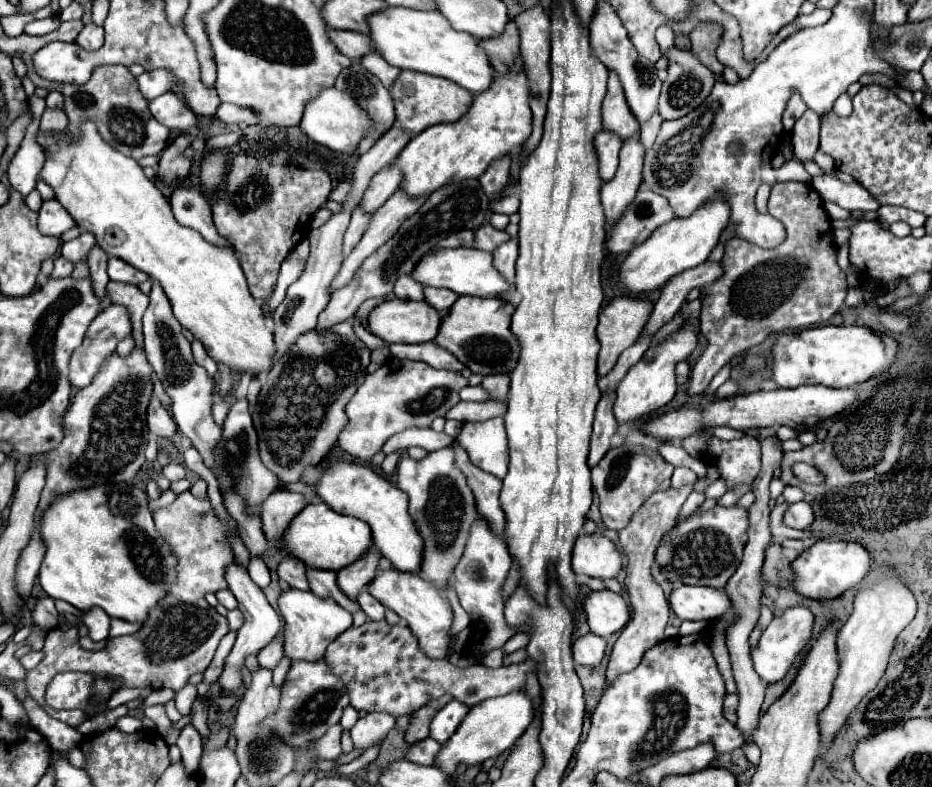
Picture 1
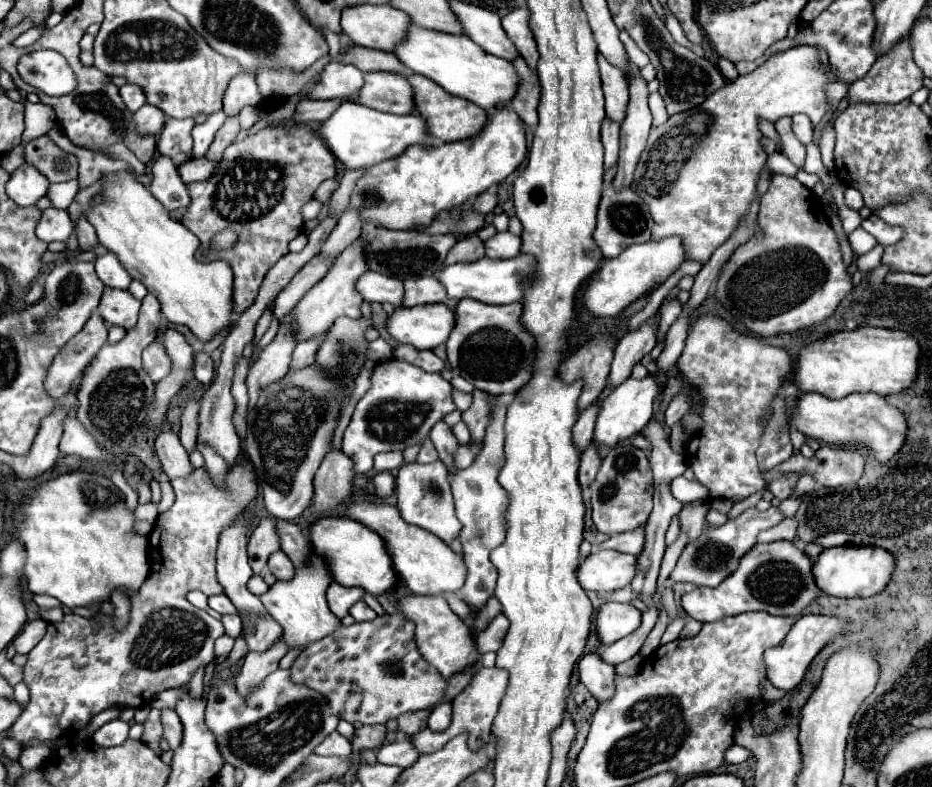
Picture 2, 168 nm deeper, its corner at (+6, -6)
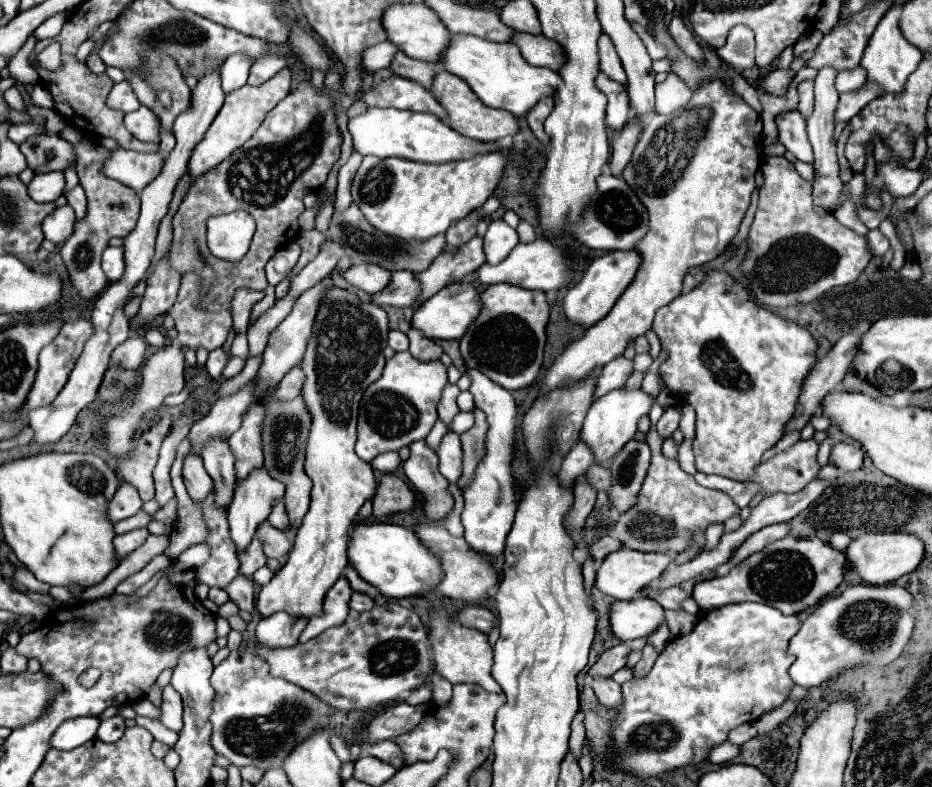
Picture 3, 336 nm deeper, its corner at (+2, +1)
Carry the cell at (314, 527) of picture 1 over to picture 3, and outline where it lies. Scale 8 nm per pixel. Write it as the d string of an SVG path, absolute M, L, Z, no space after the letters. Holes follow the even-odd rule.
M358 522L348 536L348 562L362 580L376 586L388 598L406 598L432 592L440 580L440 564L430 550L418 542L410 528L386 522Z

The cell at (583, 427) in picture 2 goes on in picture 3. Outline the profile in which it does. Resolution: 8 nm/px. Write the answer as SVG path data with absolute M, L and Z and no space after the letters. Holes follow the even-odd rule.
M578 440L572 450L564 456L564 462L562 462L562 468L558 472L558 480L562 486L570 486L580 474L584 474L590 466L594 464L594 454L592 454L592 448Z

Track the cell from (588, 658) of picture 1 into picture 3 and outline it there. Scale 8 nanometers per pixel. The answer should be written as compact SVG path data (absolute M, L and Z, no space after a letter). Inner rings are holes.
M592 676L592 690L598 696L600 704L608 706L608 708L618 708L620 706L620 684L614 682L612 678L604 678L604 676Z

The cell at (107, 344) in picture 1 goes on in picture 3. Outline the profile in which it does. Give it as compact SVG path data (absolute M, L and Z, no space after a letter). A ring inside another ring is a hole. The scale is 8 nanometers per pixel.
M78 318L74 322L64 324L64 328L56 336L56 340L40 352L40 368L38 368L38 374L36 374L36 382L32 386L32 394L28 394L28 402L26 402L28 410L32 410L36 406L44 406L44 404L52 402L52 398L56 398L56 394L64 388L64 382L68 380L68 374L72 372L72 366L76 364L76 358L82 354L82 348L86 344L86 340L92 334L94 334L92 322L86 320L86 318Z

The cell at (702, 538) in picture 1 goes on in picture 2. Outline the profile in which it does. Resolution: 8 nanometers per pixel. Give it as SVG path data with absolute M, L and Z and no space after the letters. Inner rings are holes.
M770 507L766 511L758 511L758 509L746 509L740 517L726 521L720 527L710 527L706 525L706 531L690 545L684 547L678 565L674 567L674 571L670 573L670 577L674 581L688 581L694 585L706 585L706 587L718 587L732 571L736 571L738 561L744 553L748 553L748 549L754 547L756 537L762 529L770 529L774 525L778 525L784 519L784 513L778 507Z

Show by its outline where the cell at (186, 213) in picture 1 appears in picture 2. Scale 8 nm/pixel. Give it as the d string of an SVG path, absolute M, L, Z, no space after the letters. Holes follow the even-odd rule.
M158 155L152 165L150 191L168 211L186 207L190 203L188 189L180 179L174 161L164 155Z

